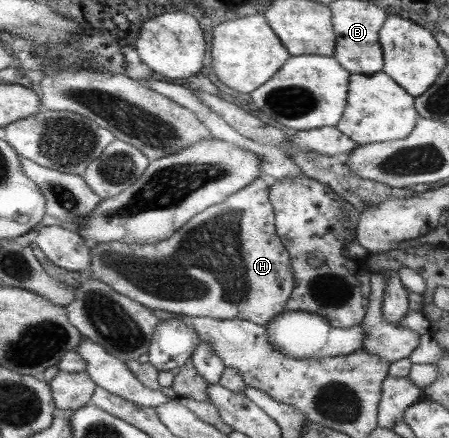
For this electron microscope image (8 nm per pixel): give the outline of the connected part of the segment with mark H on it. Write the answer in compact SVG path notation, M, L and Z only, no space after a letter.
M256 178L227 200L197 214L185 228L181 228L181 232L165 242L125 244L113 241L91 244L91 275L149 308L179 315L250 320L265 325L274 316L288 310L288 302L296 287L292 255L281 242L276 229L276 210L270 198L270 187L268 178Z

